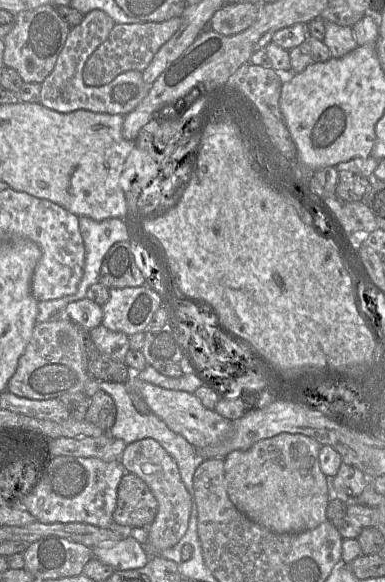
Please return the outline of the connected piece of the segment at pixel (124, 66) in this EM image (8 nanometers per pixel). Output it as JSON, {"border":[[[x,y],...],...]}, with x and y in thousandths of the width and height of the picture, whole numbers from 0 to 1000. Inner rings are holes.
{"border":[[[470,29],[426,38],[299,41],[278,67],[236,93],[216,113],[216,134],[236,148],[270,148],[314,125],[353,120],[371,124],[403,93],[465,50]]]}

